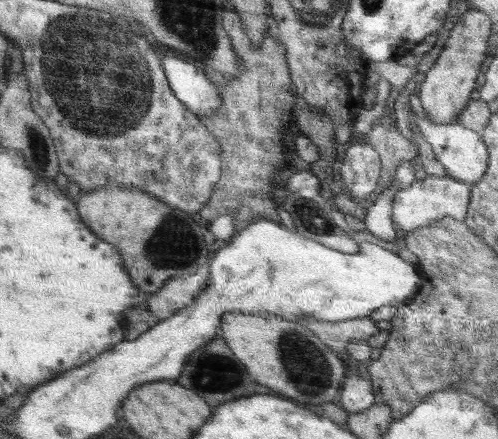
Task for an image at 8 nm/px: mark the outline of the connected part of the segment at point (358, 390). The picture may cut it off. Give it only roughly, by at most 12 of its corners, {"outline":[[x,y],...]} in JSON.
{"outline":[[343,380],[339,402],[348,415],[375,402],[371,381]]}

